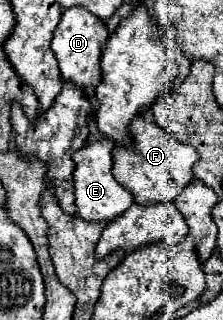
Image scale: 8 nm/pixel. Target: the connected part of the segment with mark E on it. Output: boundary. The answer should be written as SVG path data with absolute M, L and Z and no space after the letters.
M99 140L93 144L83 146L73 154L75 170L73 170L73 194L75 194L75 206L79 210L79 216L87 222L111 222L117 216L121 216L131 204L133 194L125 190L111 174L113 168L112 150L115 143L112 140Z

